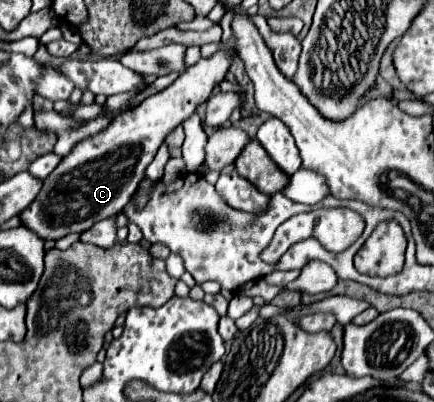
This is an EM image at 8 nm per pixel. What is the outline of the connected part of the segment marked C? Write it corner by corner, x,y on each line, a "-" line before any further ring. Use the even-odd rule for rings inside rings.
215,52
207,60
199,60
187,68
169,88
145,98
137,108
127,110
111,120
99,134
77,142
69,156
43,180
41,192
21,214
21,226
29,228
41,240
59,240
71,232
85,232
95,222
111,218
129,202
139,182
145,178
145,168
153,160
165,136
183,120
187,120
199,104
203,104
211,90
225,80
231,58
225,52

